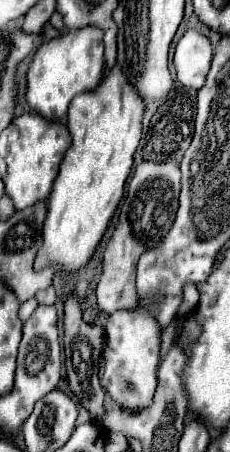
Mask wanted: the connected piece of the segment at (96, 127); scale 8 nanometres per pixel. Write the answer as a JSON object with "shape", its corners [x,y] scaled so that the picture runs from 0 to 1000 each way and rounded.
{"shape":[[[504,146],[461,159],[426,199],[339,208],[339,217],[304,226],[296,288],[313,323],[270,354],[261,385],[217,429],[209,478],[183,509],[191,540],[148,580],[157,597],[200,588],[348,597],[391,575],[539,429],[574,345],[617,296],[626,243],[635,221],[583,199],[583,190],[565,190],[548,164]]]}

